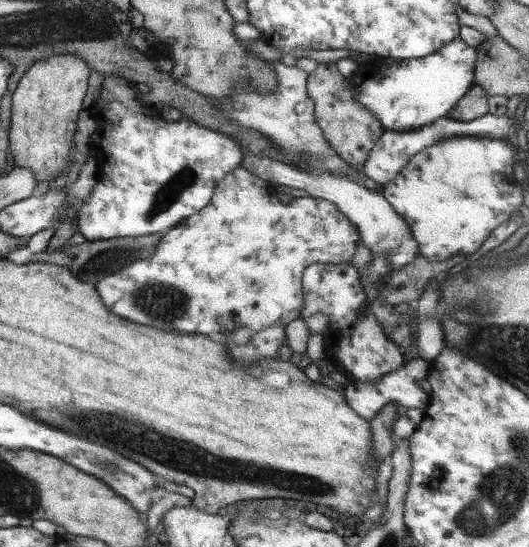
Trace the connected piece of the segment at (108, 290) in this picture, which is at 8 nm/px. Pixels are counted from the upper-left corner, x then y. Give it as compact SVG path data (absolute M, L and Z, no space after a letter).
M236 167L230 173L223 175L222 179L219 179L215 183L214 191L208 205L162 234L162 237L155 243L153 254L149 258L131 262L129 265L123 266L118 273L107 275L94 285L104 307L110 313L118 317L124 317L124 319L128 319L132 323L138 323L138 325L146 325L154 329L161 329L162 331L171 331L172 333L200 334L209 337L216 343L225 341L227 333L232 333L237 328L237 325L243 325L252 331L262 331L273 323L283 323L283 325L286 325L292 319L299 317L299 311L303 306L301 294L303 270L314 263L349 263L351 255L358 249L359 235L352 222L346 219L333 203L322 198L318 199L308 196L292 197L288 205L282 205L280 200L275 196L273 188L270 193L266 193L267 185L258 185L256 178L254 174L248 175L242 167Z

